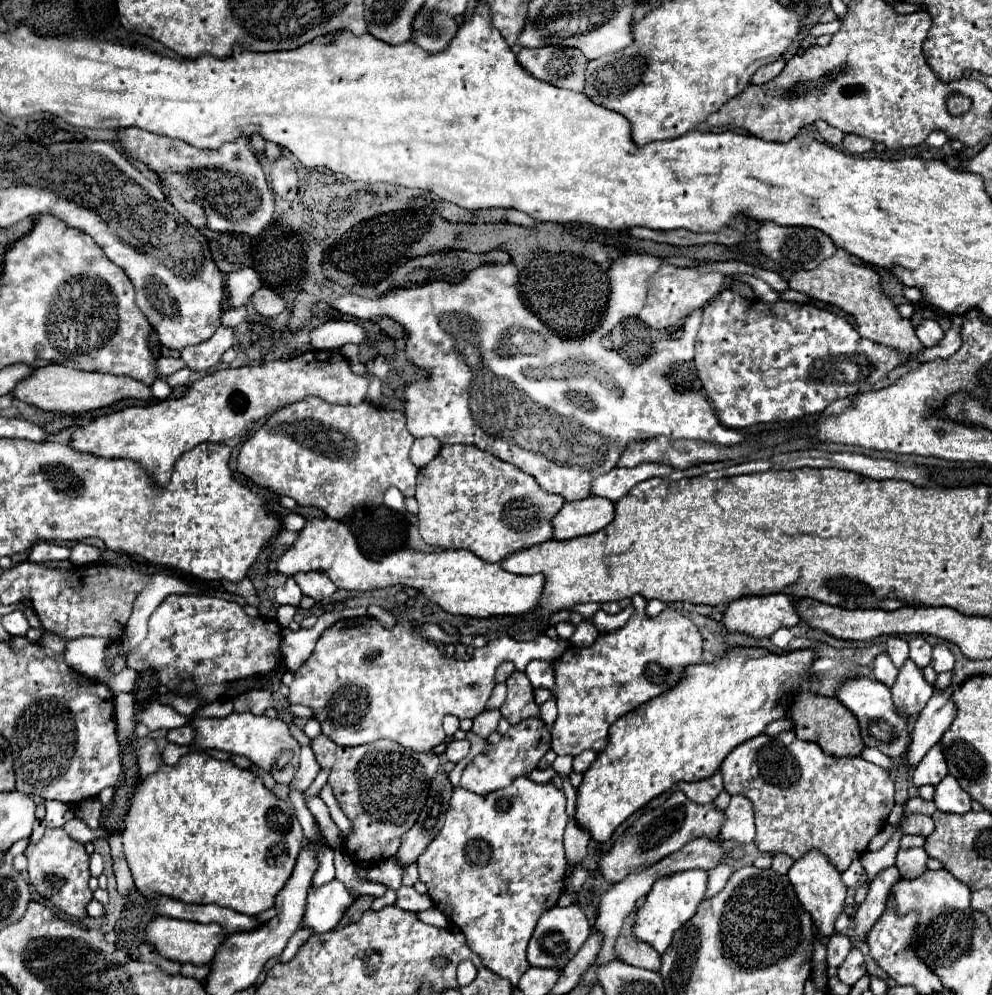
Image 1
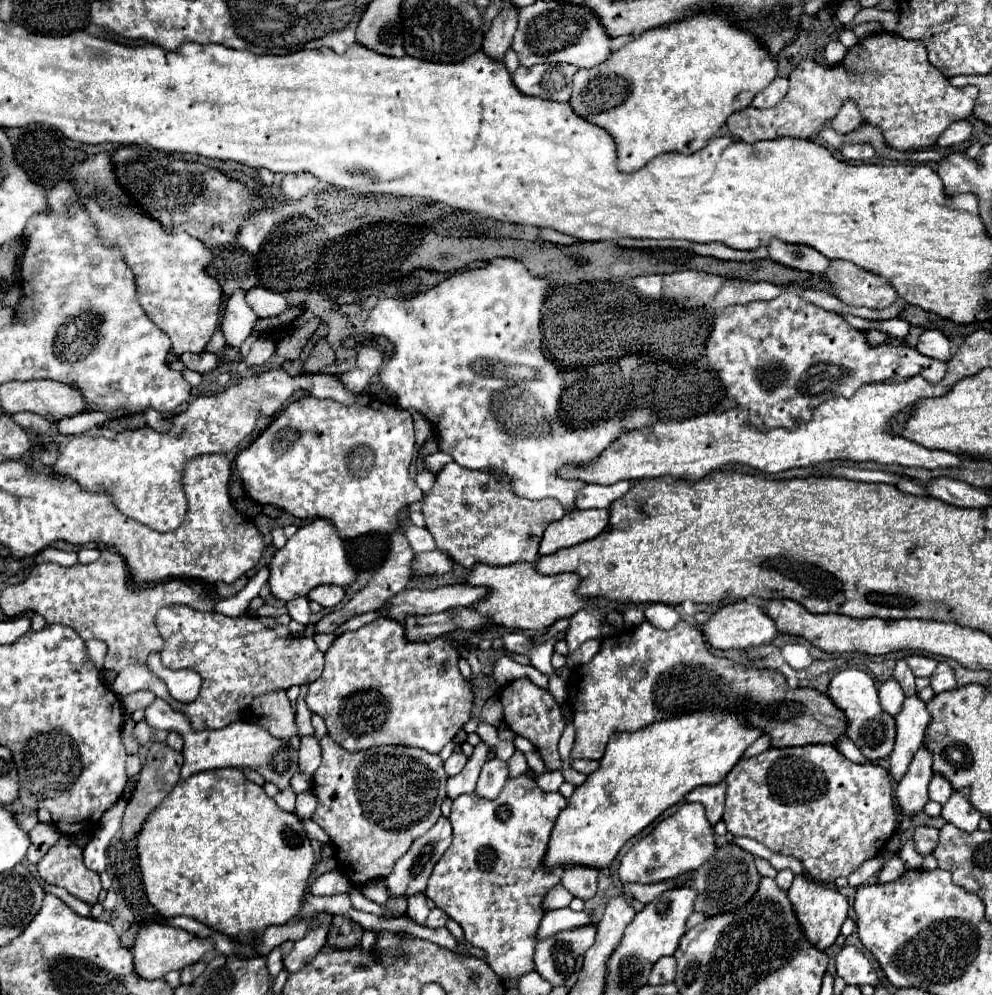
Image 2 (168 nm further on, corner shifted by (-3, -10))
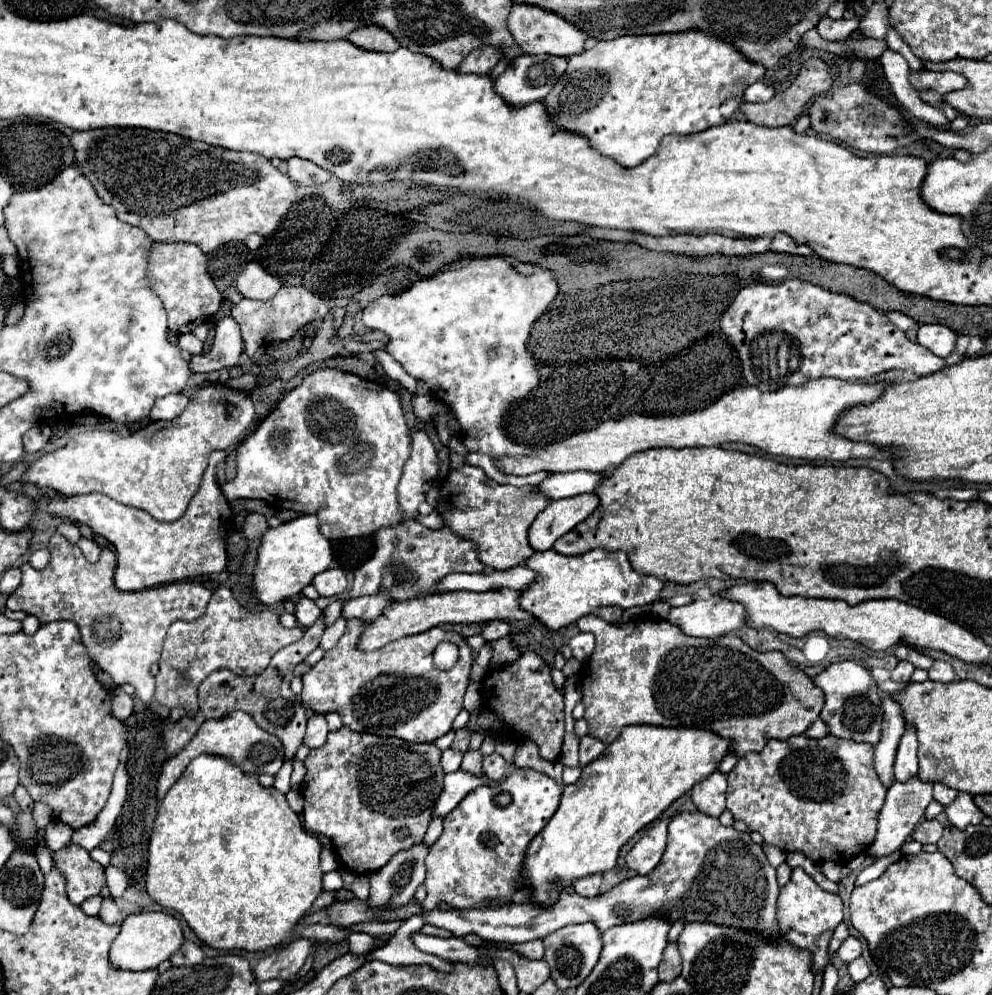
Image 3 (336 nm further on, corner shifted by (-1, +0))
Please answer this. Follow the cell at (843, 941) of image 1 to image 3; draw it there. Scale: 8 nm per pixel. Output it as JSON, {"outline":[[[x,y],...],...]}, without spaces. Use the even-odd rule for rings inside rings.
{"outline":[[[848,936],[842,946],[838,948],[838,956],[842,958],[844,964],[850,964],[854,958],[858,958],[862,952],[862,946],[860,946],[860,940],[854,938],[854,936]]]}

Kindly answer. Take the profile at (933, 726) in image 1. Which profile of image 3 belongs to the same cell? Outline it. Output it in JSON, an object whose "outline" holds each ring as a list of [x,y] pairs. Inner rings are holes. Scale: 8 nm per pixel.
{"outline":[[[918,776],[910,778],[910,782],[894,782],[888,788],[886,794],[886,802],[878,814],[878,834],[874,838],[874,842],[870,844],[870,848],[866,850],[866,856],[872,860],[880,860],[886,858],[894,852],[898,852],[902,848],[902,844],[906,842],[908,836],[912,836],[914,828],[918,826],[920,818],[926,812],[926,806],[932,802],[932,784],[922,782]]]}

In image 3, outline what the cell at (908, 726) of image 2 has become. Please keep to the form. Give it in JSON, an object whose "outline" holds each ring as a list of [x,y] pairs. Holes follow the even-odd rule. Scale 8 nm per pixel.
{"outline":[[[908,726],[902,742],[898,746],[898,754],[896,754],[896,764],[894,764],[894,774],[898,782],[906,782],[910,778],[914,778],[918,774],[918,758],[916,758],[916,750],[918,750],[918,740],[914,734],[914,728]]]}

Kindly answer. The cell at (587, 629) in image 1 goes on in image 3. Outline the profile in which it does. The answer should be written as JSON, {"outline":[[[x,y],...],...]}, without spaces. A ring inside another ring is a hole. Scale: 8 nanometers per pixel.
{"outline":[[[580,632],[580,634],[576,634],[576,636],[568,642],[568,646],[572,648],[574,658],[580,660],[580,662],[584,662],[584,660],[590,658],[590,654],[592,654],[592,650],[594,650],[594,634]]]}

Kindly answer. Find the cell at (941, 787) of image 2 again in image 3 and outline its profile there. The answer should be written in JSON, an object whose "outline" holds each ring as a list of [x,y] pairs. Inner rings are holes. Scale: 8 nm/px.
{"outline":[[[940,782],[934,784],[934,800],[940,802],[942,806],[948,806],[950,802],[954,802],[956,796],[958,796],[958,790],[950,790],[950,788],[942,786]]]}

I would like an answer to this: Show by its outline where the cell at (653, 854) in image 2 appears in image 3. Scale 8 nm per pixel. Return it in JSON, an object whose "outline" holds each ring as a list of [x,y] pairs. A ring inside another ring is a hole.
{"outline":[[[668,820],[654,822],[648,832],[632,846],[626,856],[626,864],[630,870],[636,870],[638,874],[650,874],[650,870],[658,866],[666,850],[666,828]]]}

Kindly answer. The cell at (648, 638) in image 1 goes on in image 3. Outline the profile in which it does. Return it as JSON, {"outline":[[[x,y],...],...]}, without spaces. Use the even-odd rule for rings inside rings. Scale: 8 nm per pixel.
{"outline":[[[594,614],[582,616],[578,620],[578,628],[596,636],[592,660],[588,660],[582,674],[582,702],[586,706],[584,718],[590,724],[590,736],[600,738],[606,744],[614,742],[622,728],[630,724],[706,728],[722,738],[728,738],[732,754],[746,756],[750,752],[760,752],[768,738],[786,740],[802,734],[822,710],[822,690],[816,688],[802,670],[792,666],[782,652],[756,652],[734,634],[714,640],[692,638],[684,636],[682,630],[660,618],[638,618],[628,624],[614,626],[602,622]]]}

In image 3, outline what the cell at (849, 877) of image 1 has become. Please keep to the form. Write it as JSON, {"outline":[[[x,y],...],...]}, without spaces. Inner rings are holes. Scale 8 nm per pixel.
{"outline":[[[826,862],[826,864],[820,866],[820,870],[822,870],[822,874],[824,874],[828,880],[840,882],[840,870],[842,870],[842,866],[838,866],[836,862]]]}

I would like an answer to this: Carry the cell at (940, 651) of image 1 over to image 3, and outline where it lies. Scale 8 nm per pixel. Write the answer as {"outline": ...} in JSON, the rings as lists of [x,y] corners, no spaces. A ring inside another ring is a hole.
{"outline":[[[936,660],[932,664],[932,668],[928,670],[928,674],[930,674],[930,680],[936,680],[936,682],[952,682],[952,680],[956,680],[954,668],[948,662],[942,662],[942,660]]]}

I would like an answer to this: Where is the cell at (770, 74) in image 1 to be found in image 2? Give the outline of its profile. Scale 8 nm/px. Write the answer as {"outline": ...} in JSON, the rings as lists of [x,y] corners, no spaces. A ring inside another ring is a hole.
{"outline":[[[778,76],[762,92],[758,92],[754,96],[752,106],[756,106],[756,108],[770,108],[770,106],[778,104],[784,98],[786,90],[788,90],[788,78],[780,78]]]}

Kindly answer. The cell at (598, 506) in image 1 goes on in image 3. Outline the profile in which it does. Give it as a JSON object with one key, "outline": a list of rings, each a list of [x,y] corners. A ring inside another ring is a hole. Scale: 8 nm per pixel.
{"outline":[[[580,494],[550,502],[530,524],[528,530],[530,546],[538,552],[552,548],[562,534],[570,532],[576,524],[586,520],[596,508],[598,508],[596,494]]]}

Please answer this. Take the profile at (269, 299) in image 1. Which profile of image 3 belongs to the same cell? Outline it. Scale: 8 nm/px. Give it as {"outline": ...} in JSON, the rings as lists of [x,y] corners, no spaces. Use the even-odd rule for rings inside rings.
{"outline":[[[256,260],[246,264],[242,274],[236,280],[236,290],[250,300],[268,300],[282,288],[280,280],[268,274],[264,267]]]}

